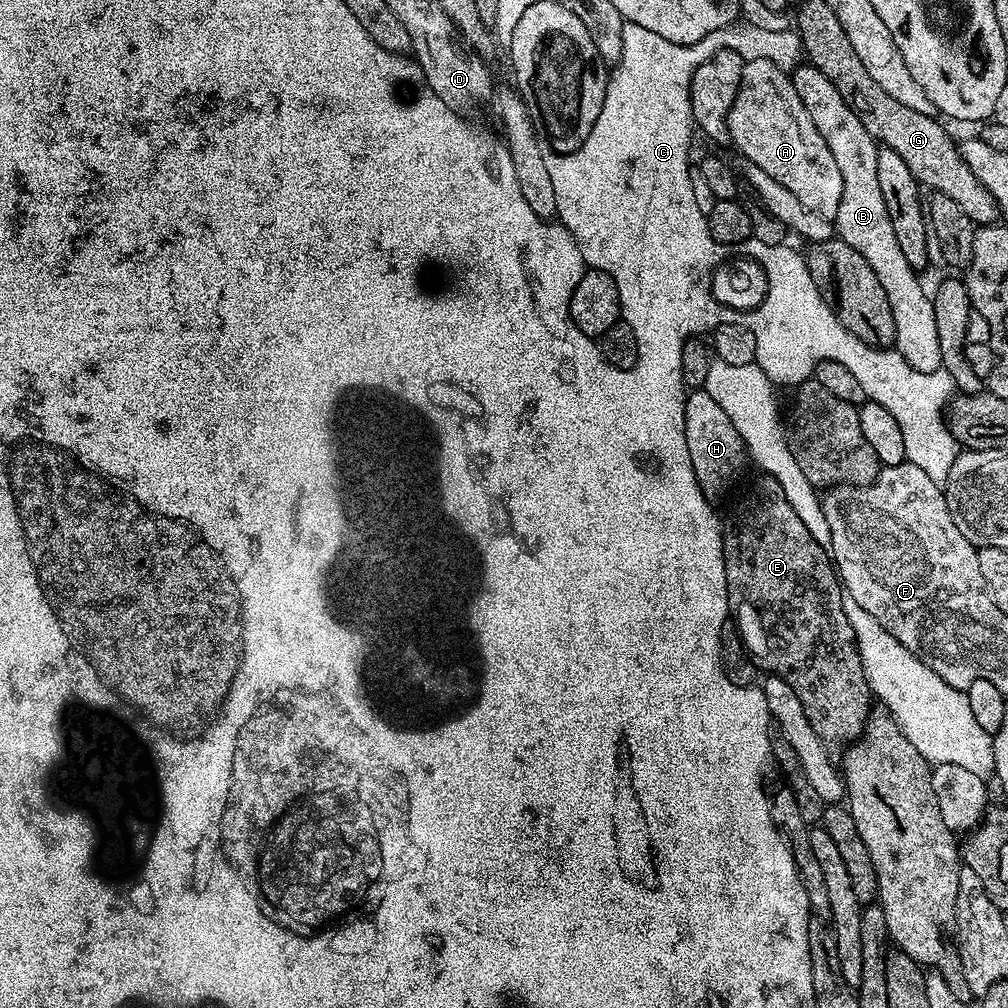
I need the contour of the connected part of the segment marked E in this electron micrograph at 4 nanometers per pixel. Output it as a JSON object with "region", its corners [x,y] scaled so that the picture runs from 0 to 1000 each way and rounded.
{"region":[[[758,470],[754,473],[756,473],[755,476],[748,477],[746,485],[735,494],[734,501],[730,504],[730,509],[723,516],[720,516],[716,524],[718,529],[718,564],[720,565],[724,611],[730,618],[730,624],[733,627],[732,635],[740,644],[741,650],[754,663],[755,661],[758,662],[757,666],[759,668],[776,673],[784,681],[784,685],[788,685],[788,688],[792,688],[792,696],[796,696],[796,704],[800,704],[800,712],[804,712],[804,720],[808,720],[808,728],[812,728],[812,732],[822,739],[834,738],[834,740],[837,740],[842,736],[848,736],[853,733],[853,729],[857,726],[857,718],[861,715],[861,711],[867,702],[865,683],[861,680],[860,673],[857,672],[855,653],[849,640],[851,623],[848,618],[845,620],[845,615],[841,612],[840,605],[837,604],[839,588],[834,580],[829,561],[822,545],[811,538],[804,530],[804,526],[800,526],[800,522],[796,522],[790,505],[782,497],[780,485],[764,470]]]}

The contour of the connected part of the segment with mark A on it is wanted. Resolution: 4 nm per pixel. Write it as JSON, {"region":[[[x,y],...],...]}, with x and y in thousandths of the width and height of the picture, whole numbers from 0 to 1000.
{"region":[[[761,58],[739,63],[738,76],[722,114],[722,137],[737,158],[756,165],[768,181],[776,181],[804,208],[828,219],[831,200],[835,200],[835,172],[778,67]]]}

